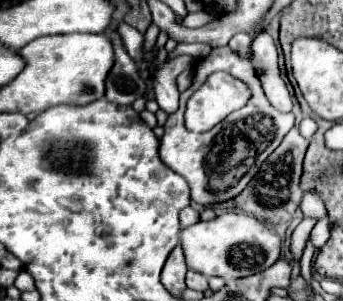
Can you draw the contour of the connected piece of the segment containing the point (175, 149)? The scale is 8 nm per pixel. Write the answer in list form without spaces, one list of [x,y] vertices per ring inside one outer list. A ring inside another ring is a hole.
[[[216,47],[208,57],[204,57],[196,65],[194,81],[190,89],[186,89],[180,95],[178,111],[168,115],[168,121],[164,125],[164,135],[160,139],[160,159],[174,173],[186,179],[186,183],[190,185],[190,199],[194,203],[200,205],[222,203],[242,193],[242,189],[252,181],[260,165],[280,145],[282,137],[292,129],[292,125],[294,125],[294,115],[276,111],[264,97],[260,81],[258,77],[254,77],[254,71],[250,69],[250,61],[246,61],[246,57],[238,57],[238,53],[234,53],[230,47]],[[214,71],[226,71],[232,77],[242,79],[252,89],[252,99],[248,101],[246,107],[228,115],[228,121],[218,123],[214,129],[206,133],[186,131],[184,127],[186,101],[192,95],[192,91],[198,89],[206,81],[206,77],[212,75]]]

